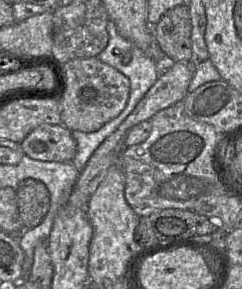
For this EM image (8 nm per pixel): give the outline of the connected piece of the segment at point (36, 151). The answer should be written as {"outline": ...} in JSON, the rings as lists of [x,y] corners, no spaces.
{"outline":[[[41,124],[20,143],[25,155],[48,162],[71,162],[76,154],[76,142],[63,125]]]}

